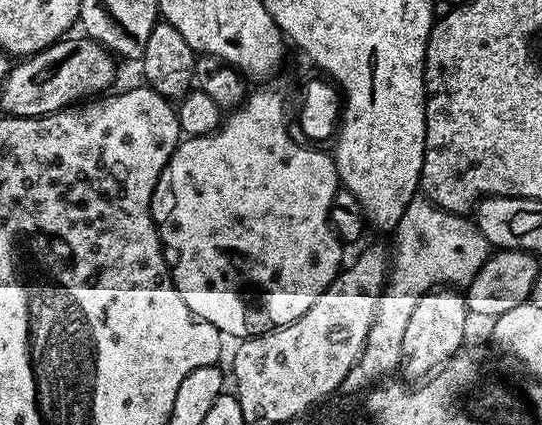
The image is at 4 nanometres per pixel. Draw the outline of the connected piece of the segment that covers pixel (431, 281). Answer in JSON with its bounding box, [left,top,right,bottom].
[345,199,492,395]

